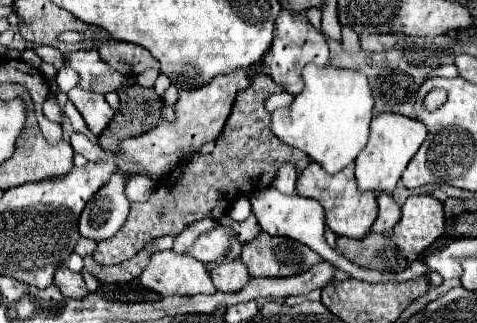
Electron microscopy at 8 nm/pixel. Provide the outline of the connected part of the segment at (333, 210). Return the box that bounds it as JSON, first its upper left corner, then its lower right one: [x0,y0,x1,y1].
[296,162,378,238]

